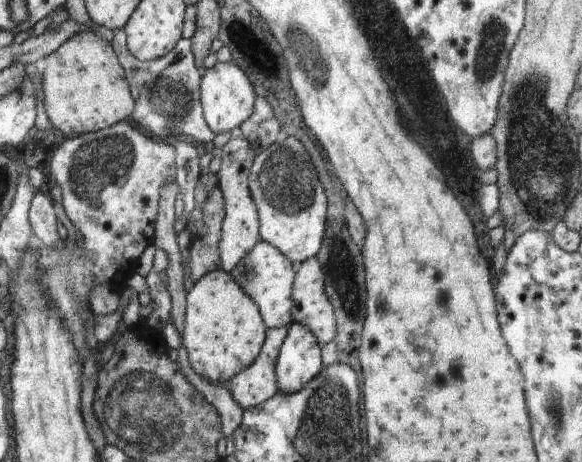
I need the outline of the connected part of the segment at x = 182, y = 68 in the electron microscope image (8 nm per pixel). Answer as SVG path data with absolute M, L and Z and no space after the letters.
M124 30L113 32L112 46L126 72L130 93L134 97L134 114L130 121L158 141L171 143L175 139L183 138L193 143L203 142L210 147L215 134L207 126L202 113L200 103L202 71L195 64L190 39L181 37L175 48L165 56L154 61L143 62L129 52Z

